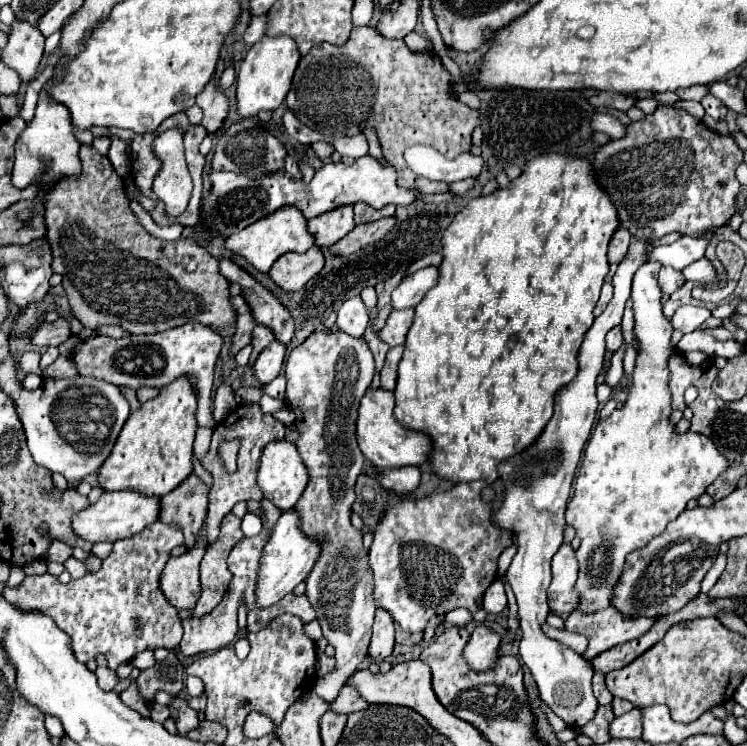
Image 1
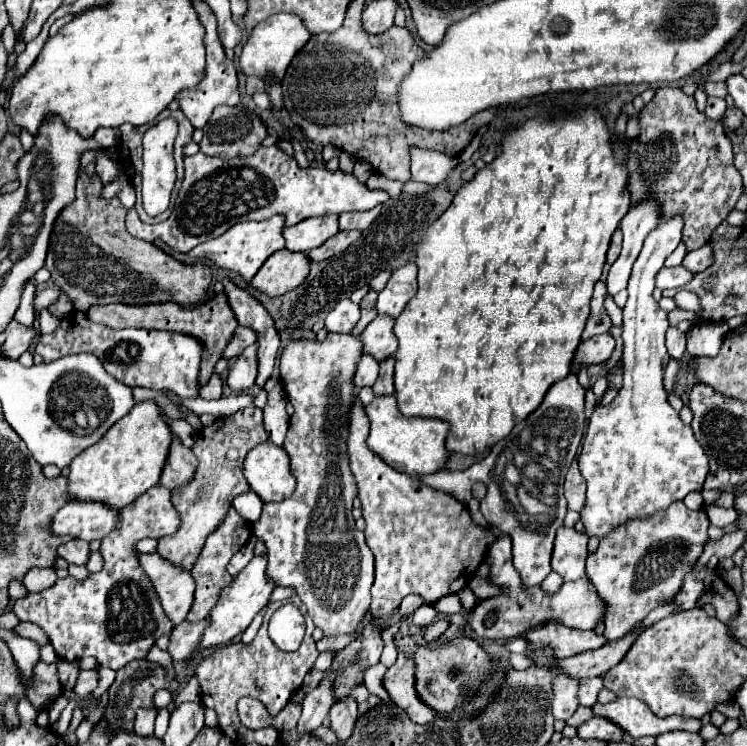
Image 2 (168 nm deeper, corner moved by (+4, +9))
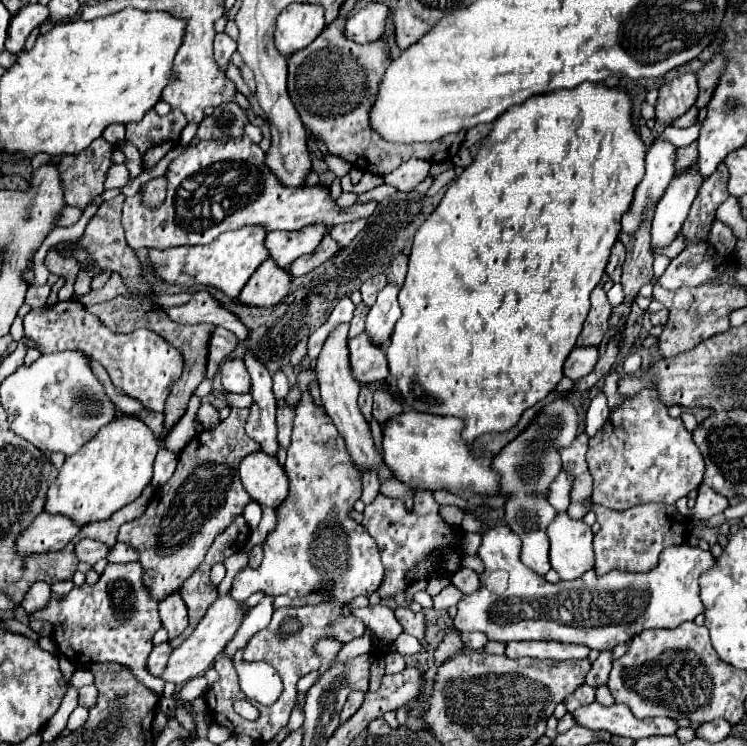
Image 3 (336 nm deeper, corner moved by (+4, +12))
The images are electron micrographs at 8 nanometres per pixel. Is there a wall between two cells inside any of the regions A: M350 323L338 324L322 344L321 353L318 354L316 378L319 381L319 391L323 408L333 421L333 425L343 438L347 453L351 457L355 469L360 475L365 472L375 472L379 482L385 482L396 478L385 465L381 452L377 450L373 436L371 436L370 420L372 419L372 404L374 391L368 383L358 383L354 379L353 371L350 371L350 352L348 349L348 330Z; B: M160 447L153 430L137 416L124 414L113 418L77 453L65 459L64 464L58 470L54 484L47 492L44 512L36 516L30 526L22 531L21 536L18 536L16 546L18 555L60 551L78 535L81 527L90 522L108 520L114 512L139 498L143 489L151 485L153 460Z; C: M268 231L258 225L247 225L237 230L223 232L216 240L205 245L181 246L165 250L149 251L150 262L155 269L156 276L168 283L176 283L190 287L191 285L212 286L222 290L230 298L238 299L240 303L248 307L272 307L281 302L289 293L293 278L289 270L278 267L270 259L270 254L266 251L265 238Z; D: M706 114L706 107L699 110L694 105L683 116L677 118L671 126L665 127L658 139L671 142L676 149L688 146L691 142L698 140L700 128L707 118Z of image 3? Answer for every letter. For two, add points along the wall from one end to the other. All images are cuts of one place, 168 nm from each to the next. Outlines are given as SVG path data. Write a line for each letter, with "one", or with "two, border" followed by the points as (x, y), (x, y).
A: two, border (360, 383), (357, 402), (360, 411), (368, 423)
B: two, border (44, 511), (67, 515), (80, 527)
C: two, border (269, 258), (267, 257), (254, 270), (238, 293), (238, 298)
D: two, border (700, 110), (693, 124), (686, 127), (671, 125)

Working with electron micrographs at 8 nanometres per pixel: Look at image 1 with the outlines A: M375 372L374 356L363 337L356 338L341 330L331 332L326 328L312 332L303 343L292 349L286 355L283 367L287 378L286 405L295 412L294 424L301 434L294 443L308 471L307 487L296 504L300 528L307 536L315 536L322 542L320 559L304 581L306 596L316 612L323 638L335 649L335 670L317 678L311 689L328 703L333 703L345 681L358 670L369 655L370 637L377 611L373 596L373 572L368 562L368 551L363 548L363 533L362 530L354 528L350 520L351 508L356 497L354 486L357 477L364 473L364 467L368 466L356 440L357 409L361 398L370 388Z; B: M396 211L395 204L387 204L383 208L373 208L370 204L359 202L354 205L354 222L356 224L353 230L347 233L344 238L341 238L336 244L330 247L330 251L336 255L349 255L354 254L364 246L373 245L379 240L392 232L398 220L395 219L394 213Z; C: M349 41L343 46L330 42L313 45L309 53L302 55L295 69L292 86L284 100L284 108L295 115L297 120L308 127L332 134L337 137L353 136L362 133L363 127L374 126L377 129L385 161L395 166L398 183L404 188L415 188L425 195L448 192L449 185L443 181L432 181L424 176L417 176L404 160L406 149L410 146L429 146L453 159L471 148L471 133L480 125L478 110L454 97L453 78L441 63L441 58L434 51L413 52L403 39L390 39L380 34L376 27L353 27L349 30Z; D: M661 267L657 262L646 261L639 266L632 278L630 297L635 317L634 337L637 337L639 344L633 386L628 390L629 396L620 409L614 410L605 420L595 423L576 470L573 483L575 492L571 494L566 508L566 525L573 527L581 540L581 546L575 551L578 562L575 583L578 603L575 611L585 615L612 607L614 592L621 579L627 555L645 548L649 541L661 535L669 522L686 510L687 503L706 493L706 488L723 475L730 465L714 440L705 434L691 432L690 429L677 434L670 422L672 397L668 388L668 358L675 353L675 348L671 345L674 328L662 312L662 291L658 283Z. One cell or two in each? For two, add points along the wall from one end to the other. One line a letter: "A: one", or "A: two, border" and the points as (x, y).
A: one
B: two, border (393, 216), (379, 217), (356, 225)
C: one
D: one

